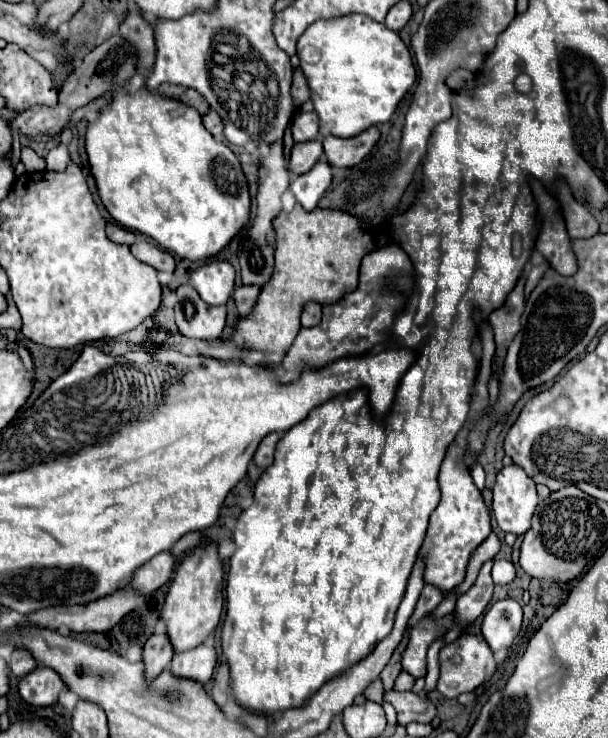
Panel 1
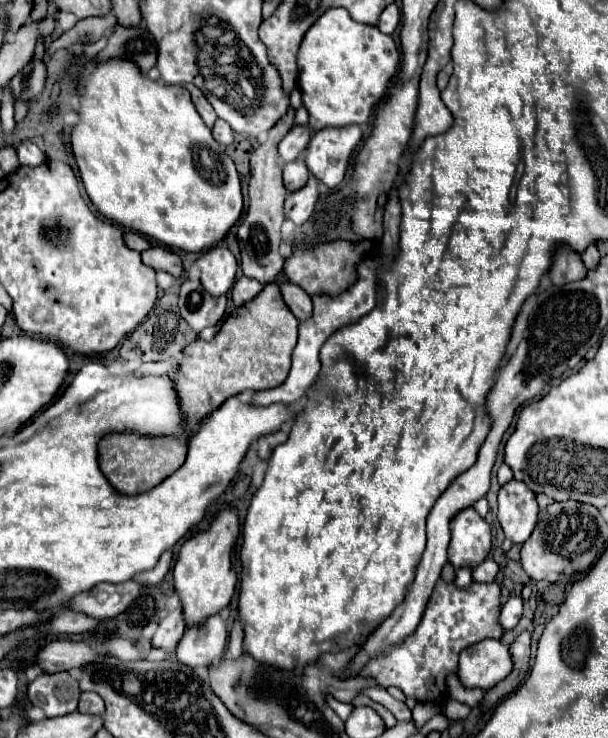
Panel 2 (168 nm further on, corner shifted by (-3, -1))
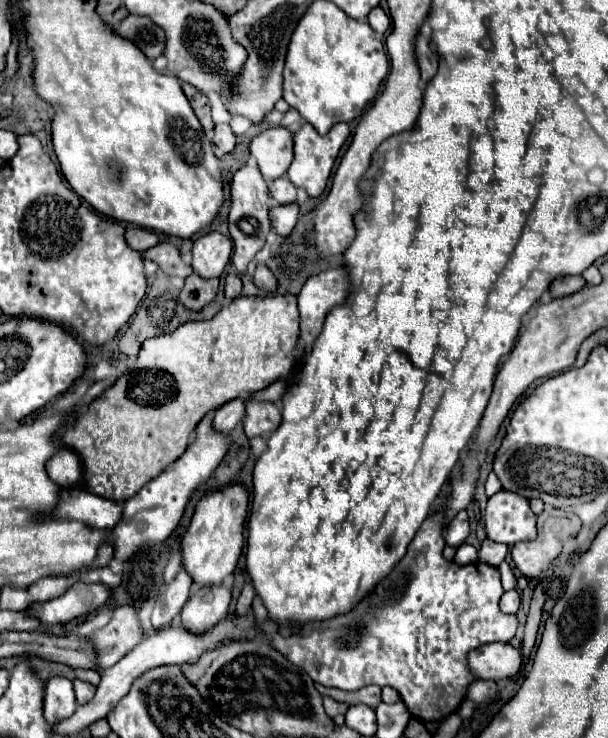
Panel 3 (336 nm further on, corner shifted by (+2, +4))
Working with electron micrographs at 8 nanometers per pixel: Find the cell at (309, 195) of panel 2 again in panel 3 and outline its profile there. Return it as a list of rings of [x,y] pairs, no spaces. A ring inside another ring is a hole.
[[[289,204],[289,206],[273,206],[269,210],[269,220],[271,220],[271,226],[275,228],[275,232],[285,238],[291,234],[295,222],[297,222],[297,216],[299,216],[299,206],[297,204]]]

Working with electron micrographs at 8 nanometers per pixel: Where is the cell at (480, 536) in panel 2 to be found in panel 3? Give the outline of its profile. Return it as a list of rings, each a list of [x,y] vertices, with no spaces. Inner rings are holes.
[[[461,510],[449,524],[447,524],[447,530],[445,530],[445,542],[453,548],[461,546],[465,542],[465,538],[469,536],[469,518],[467,518],[467,512]]]

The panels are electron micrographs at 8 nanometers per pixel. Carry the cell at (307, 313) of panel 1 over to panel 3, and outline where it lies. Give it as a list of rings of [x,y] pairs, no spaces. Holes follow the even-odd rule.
[[[257,264],[255,274],[253,274],[253,282],[263,292],[273,292],[277,288],[277,280],[275,280],[275,276],[271,274],[271,270],[265,264]]]

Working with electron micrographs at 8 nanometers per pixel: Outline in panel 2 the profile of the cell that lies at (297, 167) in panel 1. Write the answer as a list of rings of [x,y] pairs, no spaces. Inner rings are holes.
[[[296,159],[288,165],[284,165],[284,185],[288,191],[296,191],[300,187],[306,185],[310,173],[308,173],[308,165],[304,165],[304,159]]]

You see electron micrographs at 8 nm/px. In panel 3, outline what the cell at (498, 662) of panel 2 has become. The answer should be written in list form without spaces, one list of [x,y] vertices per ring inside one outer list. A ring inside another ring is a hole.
[[[493,642],[469,652],[469,670],[481,680],[507,680],[519,674],[523,656],[511,644]]]

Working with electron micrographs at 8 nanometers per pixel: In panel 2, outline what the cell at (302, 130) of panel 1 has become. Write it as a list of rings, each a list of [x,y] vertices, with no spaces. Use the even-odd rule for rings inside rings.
[[[294,125],[290,129],[290,133],[278,145],[280,163],[294,161],[308,147],[308,137],[312,137],[312,133],[310,133],[310,129],[306,125]]]

